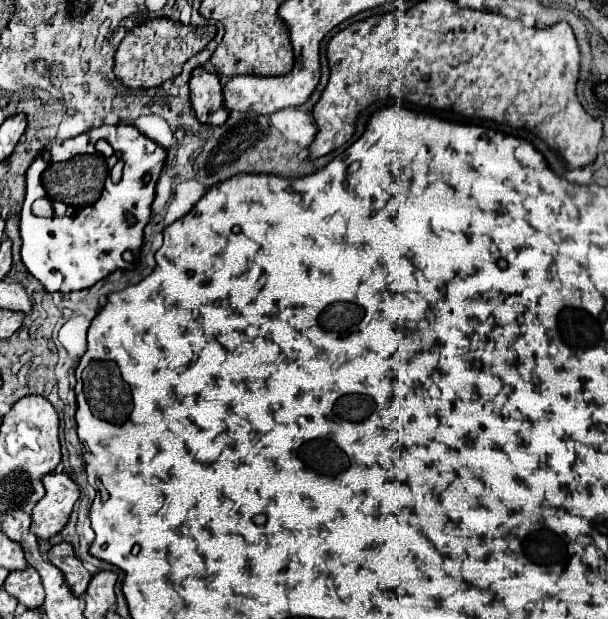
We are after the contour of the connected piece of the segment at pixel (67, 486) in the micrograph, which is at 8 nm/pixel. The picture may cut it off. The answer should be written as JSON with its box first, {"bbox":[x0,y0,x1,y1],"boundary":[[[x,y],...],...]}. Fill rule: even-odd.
{"bbox":[31,473,79,539],"boundary":[[[47,473],[43,485],[47,493],[33,507],[31,531],[39,539],[49,539],[67,525],[71,509],[79,499],[79,487],[67,473]]]}

